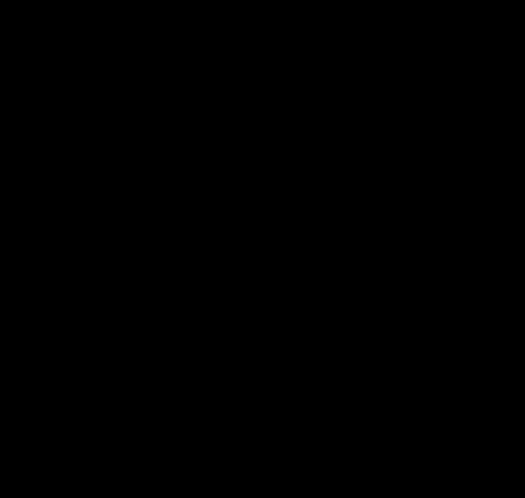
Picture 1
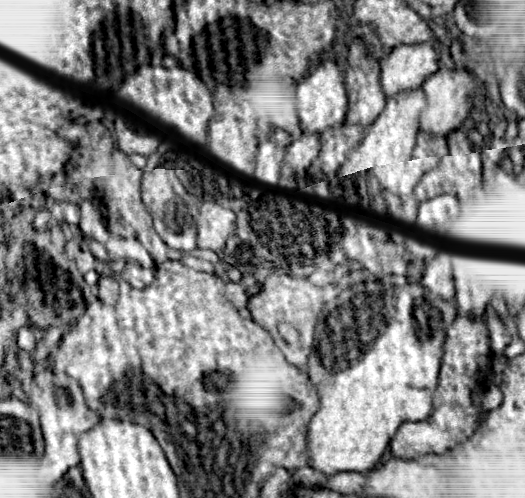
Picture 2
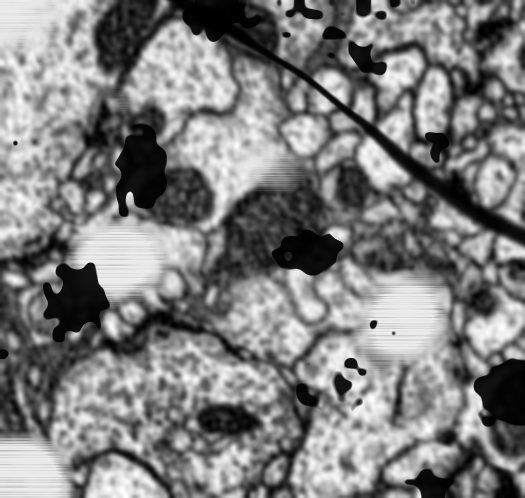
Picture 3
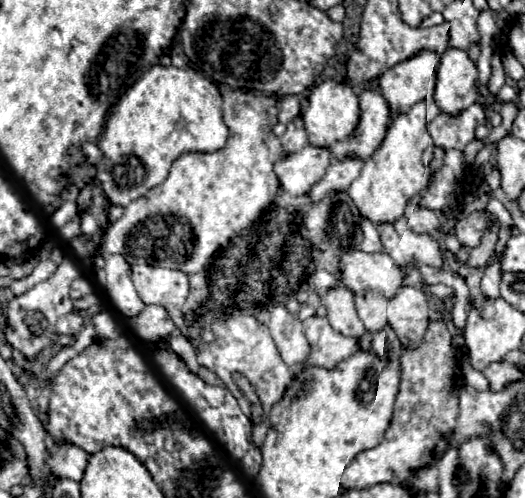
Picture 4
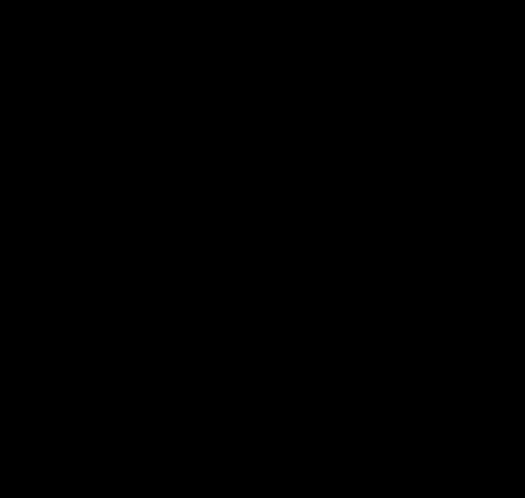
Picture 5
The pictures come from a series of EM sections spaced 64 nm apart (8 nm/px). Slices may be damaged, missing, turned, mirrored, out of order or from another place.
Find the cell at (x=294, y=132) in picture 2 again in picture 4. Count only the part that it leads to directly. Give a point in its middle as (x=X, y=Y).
(x=289, y=107)

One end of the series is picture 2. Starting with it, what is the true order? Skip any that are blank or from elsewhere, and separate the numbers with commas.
2, 4, 3

